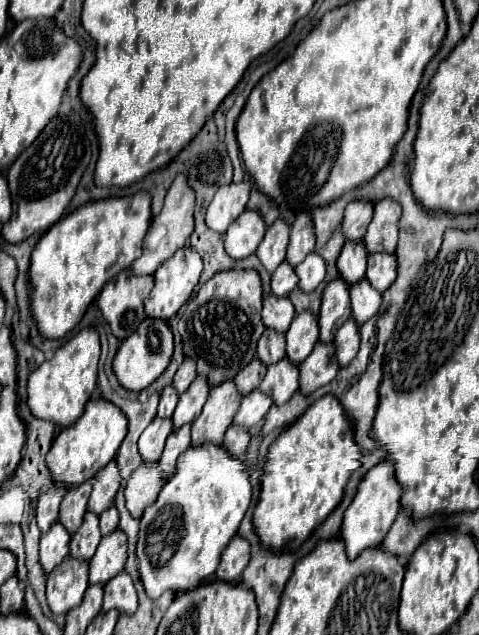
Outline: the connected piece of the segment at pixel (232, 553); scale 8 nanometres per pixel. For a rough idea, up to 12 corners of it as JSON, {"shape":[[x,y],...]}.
{"shape":[[234,536],[222,552],[216,578],[238,582],[250,544]]}

